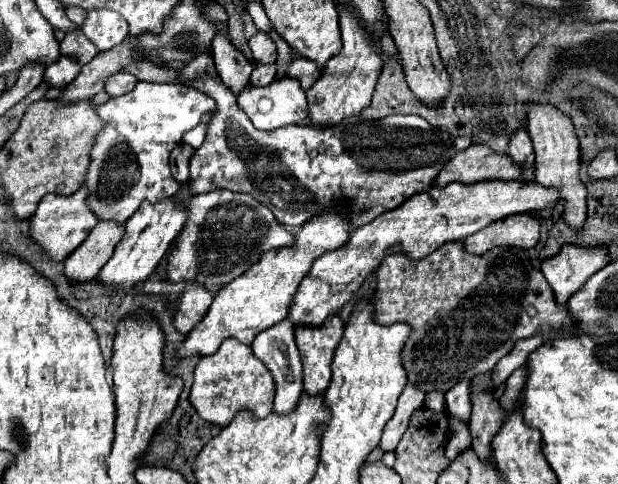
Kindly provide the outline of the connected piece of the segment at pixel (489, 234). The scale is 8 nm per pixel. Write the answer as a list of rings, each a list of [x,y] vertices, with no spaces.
[[[516,213],[468,235],[462,245],[468,253],[484,255],[492,247],[532,249],[540,239],[540,223],[530,213]]]

